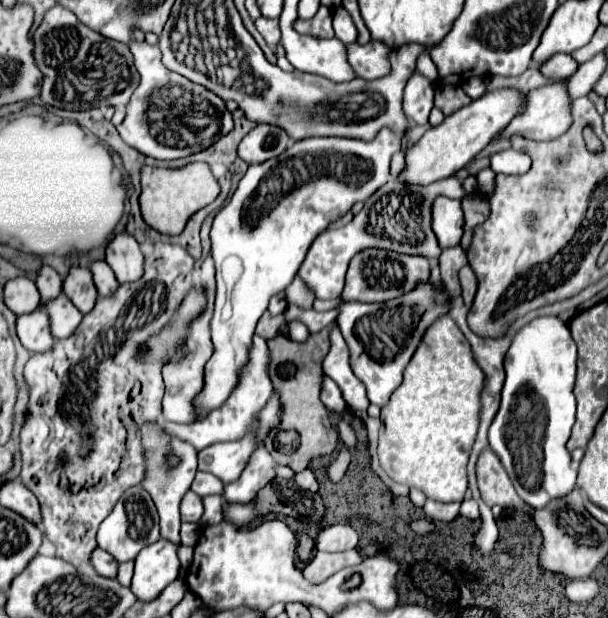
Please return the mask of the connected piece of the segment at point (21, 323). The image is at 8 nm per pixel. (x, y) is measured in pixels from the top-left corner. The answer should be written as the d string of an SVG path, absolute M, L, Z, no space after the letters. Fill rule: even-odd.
M36 308L32 314L24 314L16 322L16 332L24 348L32 354L48 352L54 346L54 336L50 332L48 314L44 308Z

